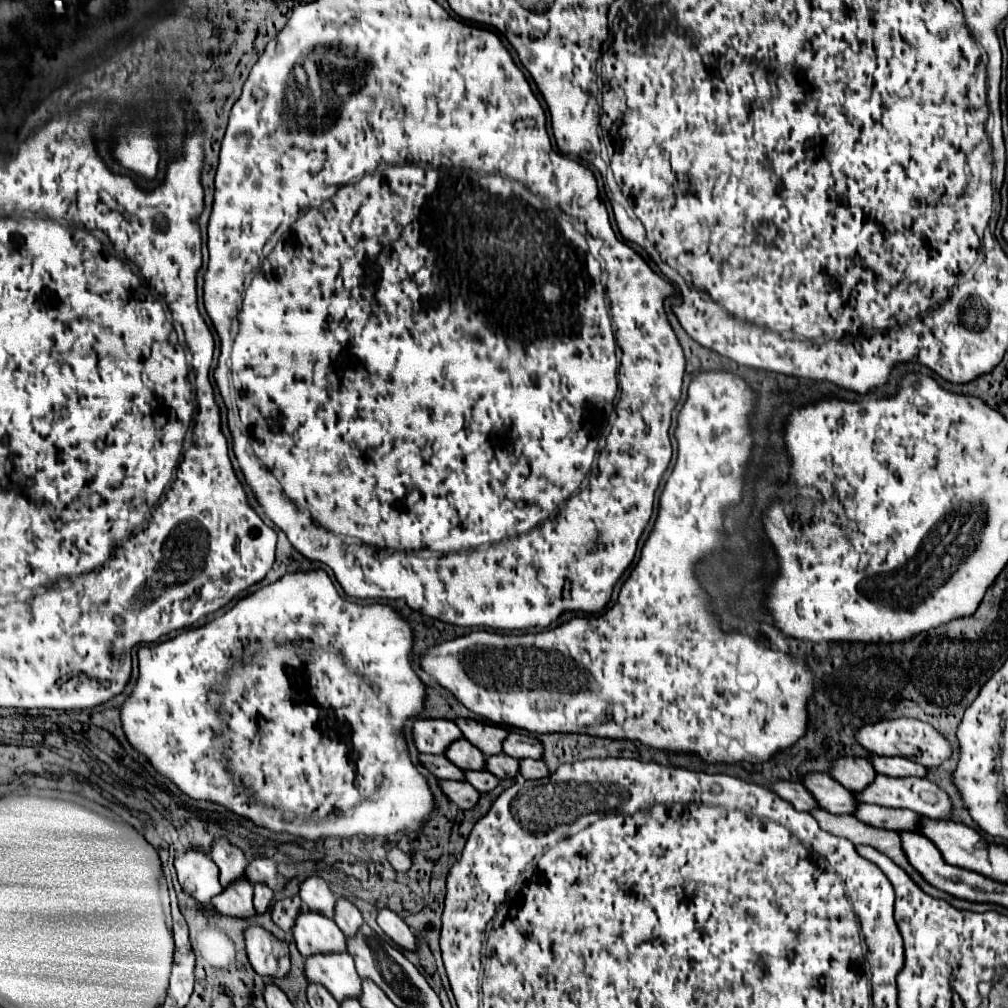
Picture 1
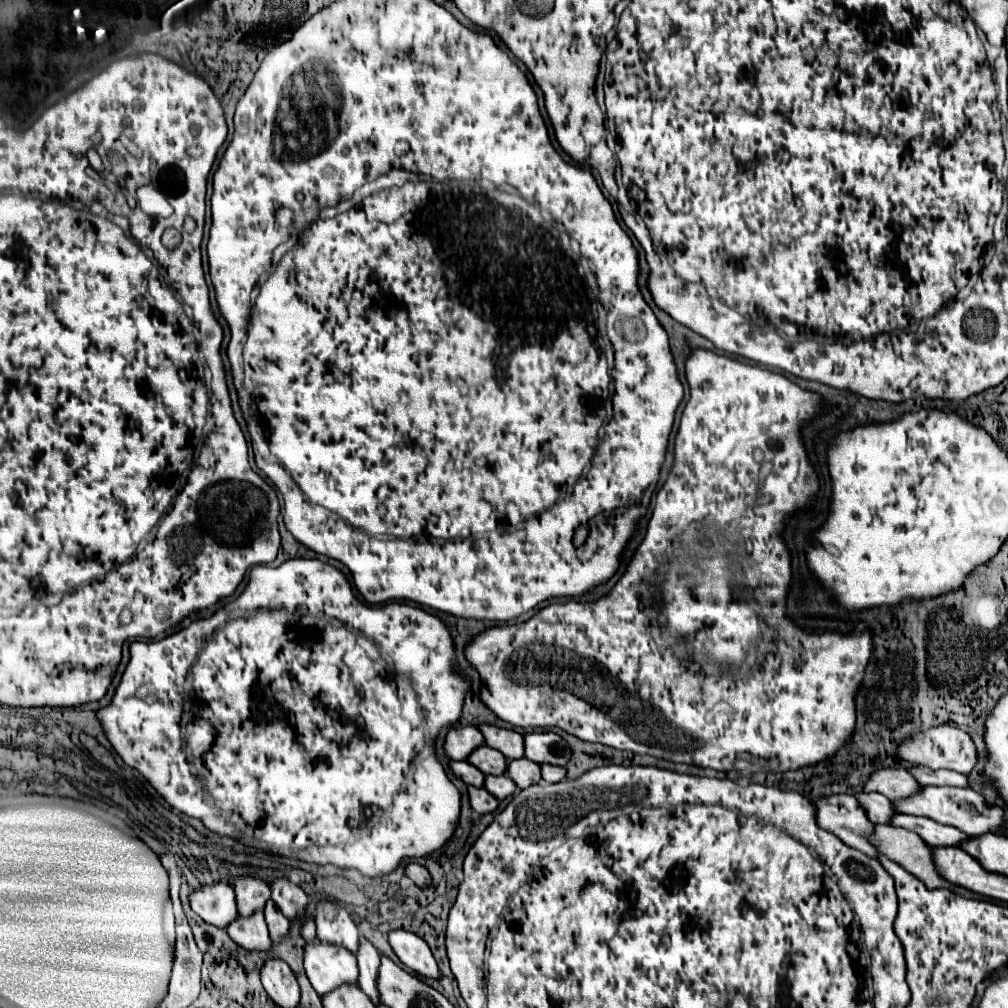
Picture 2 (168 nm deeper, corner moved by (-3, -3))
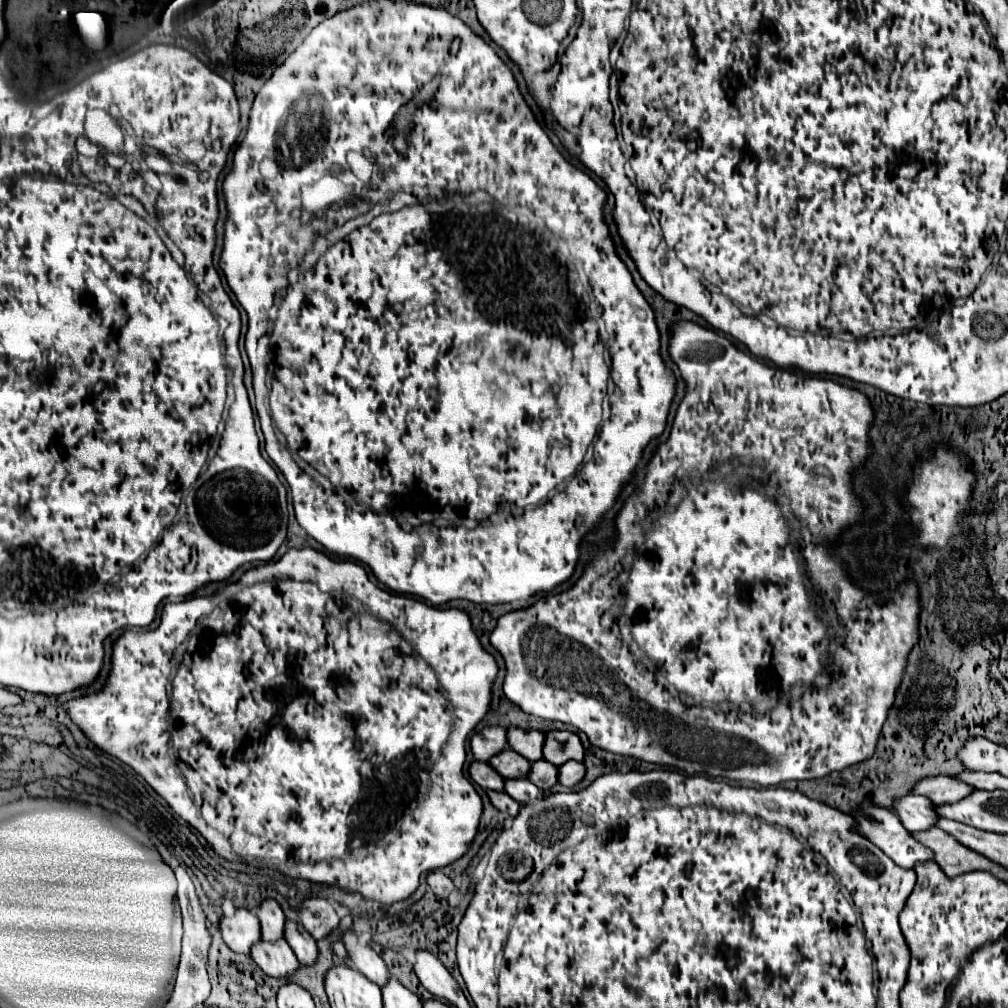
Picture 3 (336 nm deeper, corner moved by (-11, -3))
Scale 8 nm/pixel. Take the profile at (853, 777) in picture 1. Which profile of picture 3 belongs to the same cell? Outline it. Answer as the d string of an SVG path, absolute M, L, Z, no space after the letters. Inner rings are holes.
M936 776L936 778L924 778L924 782L920 782L920 786L916 786L914 794L924 794L934 804L948 804L948 802L958 802L960 798L966 798L974 790L976 788L972 788L966 782L960 782L958 778Z

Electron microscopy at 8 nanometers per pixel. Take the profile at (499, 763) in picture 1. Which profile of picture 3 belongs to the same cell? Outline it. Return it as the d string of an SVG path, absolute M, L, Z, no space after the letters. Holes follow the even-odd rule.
M536 760L532 762L532 774L528 774L528 778L540 790L550 790L558 784L558 766L552 766L548 760Z

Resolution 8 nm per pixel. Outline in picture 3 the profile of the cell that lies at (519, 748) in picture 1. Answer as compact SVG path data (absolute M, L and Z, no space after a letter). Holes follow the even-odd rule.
M554 730L546 734L544 744L544 758L552 762L554 766L562 766L568 760L582 762L584 760L584 748L578 738L578 734L568 730Z

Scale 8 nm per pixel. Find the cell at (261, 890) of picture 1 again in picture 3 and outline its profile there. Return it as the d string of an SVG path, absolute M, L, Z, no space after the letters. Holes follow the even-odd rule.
M288 920L288 938L286 938L286 942L292 946L292 950L296 952L302 966L314 966L316 964L316 960L318 960L316 940L312 938L312 934L302 924Z

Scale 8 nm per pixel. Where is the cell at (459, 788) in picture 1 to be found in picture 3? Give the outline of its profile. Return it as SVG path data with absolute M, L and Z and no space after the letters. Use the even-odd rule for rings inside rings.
M488 792L490 802L500 810L500 812L508 812L510 816L516 816L520 810L520 802L516 802L514 798L510 798L506 792Z

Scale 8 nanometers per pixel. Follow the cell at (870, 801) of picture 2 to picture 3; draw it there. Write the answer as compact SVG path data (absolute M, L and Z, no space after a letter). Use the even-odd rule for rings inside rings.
M908 794L896 802L896 814L908 826L908 830L918 832L918 830L930 830L934 828L936 820L940 820L940 814L936 814L932 800L926 796L916 796Z

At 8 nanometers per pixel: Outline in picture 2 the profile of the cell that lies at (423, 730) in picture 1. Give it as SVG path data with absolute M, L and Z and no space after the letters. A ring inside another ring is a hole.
M462 726L452 728L444 740L444 754L450 760L464 760L472 750L484 744L484 738L476 726Z

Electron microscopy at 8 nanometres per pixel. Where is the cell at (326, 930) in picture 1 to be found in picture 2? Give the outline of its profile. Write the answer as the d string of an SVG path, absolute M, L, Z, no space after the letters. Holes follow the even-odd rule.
M320 940L306 944L304 970L320 996L344 982L358 980L354 954L340 944L326 944Z

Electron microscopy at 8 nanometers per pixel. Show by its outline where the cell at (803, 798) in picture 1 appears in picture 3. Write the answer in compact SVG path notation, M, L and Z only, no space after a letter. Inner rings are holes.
M864 802L864 810L854 816L858 820L860 834L874 842L898 866L914 868L916 862L928 862L934 858L932 850L922 846L912 832L908 832L894 812L872 806L872 802Z

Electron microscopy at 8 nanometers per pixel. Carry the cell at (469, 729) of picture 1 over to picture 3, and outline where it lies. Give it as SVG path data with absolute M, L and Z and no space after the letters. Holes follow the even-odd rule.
M508 728L508 746L522 754L526 760L536 762L542 756L546 734L538 730L522 730L522 728Z

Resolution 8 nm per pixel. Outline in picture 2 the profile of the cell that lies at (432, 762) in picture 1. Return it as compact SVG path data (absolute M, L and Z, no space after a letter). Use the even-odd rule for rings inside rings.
M450 762L450 770L454 772L456 778L460 778L464 784L472 784L472 786L484 786L484 774L480 770L476 770L472 764L468 762Z

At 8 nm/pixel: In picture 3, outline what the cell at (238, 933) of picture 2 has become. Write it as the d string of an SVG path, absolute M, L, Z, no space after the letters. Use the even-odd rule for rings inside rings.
M260 942L256 950L252 950L252 960L262 968L264 974L272 978L286 978L292 976L298 968L300 962L288 942L280 942L280 946L270 946L268 942Z

